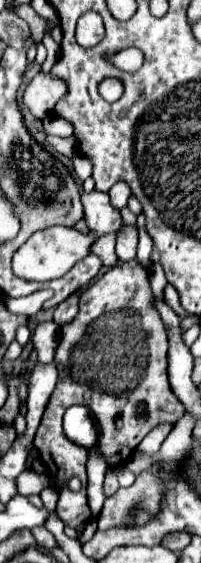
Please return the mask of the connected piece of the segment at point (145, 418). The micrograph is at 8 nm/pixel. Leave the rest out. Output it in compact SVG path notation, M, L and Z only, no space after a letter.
M136 261L118 263L98 281L94 281L80 295L78 315L60 329L64 329L64 343L60 343L56 353L64 355L64 373L60 375L48 401L34 443L50 477L78 477L82 481L80 491L72 491L66 485L58 487L56 505L56 513L68 527L82 529L90 519L90 507L86 499L86 463L90 459L90 451L66 437L62 429L62 417L66 409L72 405L88 405L100 429L96 447L106 455L104 459L108 467L118 467L120 463L126 463L128 457L132 457L136 445L154 427L162 423L174 425L184 415L184 405L168 383L166 329L152 307L148 271Z

